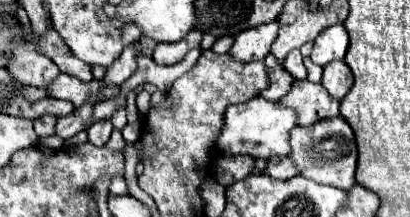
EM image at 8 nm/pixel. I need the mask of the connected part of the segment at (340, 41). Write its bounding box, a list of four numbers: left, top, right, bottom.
[310,25,348,67]

